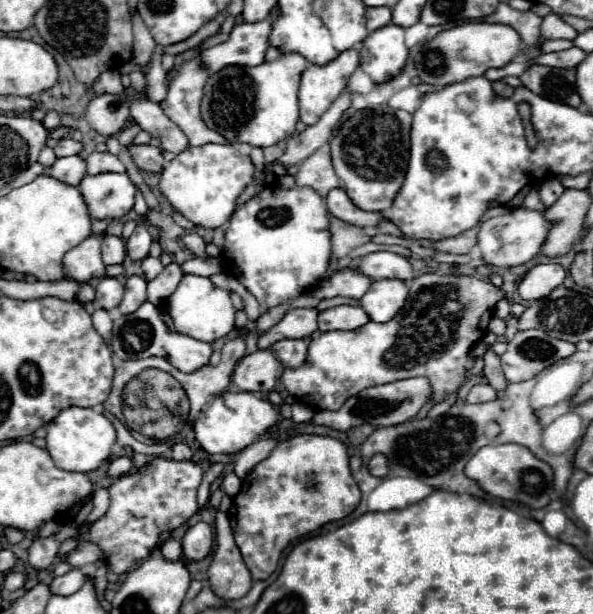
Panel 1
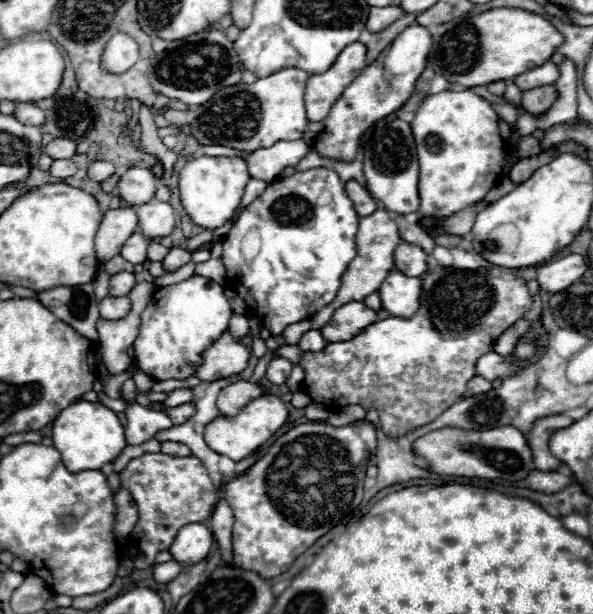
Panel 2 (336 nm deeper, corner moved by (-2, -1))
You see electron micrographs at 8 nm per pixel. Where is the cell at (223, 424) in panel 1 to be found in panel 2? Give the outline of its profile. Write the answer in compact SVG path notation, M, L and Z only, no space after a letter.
M262 394L260 398L252 400L246 408L242 408L236 416L224 416L224 414L216 416L210 424L206 424L204 440L214 452L224 454L224 456L232 458L234 462L238 462L238 460L254 454L264 442L268 442L282 428L282 424L286 420L288 420L286 404L274 394Z

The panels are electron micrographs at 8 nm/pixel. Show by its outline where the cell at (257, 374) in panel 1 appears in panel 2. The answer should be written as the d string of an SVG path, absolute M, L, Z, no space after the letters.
M236 380L236 382L232 382L220 390L220 396L218 396L220 414L234 416L248 402L252 402L256 396L262 396L262 394L264 394L262 384L252 382L252 380Z

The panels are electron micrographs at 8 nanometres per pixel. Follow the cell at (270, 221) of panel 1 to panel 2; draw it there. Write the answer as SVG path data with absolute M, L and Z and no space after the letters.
M312 168L286 178L276 178L268 188L240 212L232 230L224 238L222 262L234 290L256 310L262 324L272 334L282 334L286 326L312 318L314 312L330 304L340 288L340 276L356 256L354 236L358 230L358 214L344 192L344 184L336 172L328 168Z

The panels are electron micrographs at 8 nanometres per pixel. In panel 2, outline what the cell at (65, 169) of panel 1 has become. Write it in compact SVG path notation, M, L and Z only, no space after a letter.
M54 160L50 166L50 174L64 180L64 178L76 174L76 164L72 160Z

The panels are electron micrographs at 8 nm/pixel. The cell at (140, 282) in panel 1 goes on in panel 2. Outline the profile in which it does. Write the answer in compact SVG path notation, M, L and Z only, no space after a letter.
M108 296L98 306L100 306L100 316L102 318L106 318L106 320L120 320L120 318L124 318L130 312L132 302L130 302L128 296L122 296L122 298Z

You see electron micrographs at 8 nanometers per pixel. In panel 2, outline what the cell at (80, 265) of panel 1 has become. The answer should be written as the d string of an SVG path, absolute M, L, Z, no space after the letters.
M126 206L126 208L118 208L118 210L108 210L104 214L104 220L96 232L96 258L98 262L108 262L112 260L124 240L128 240L128 236L132 232L136 232L138 228L138 218L136 218L136 210Z

